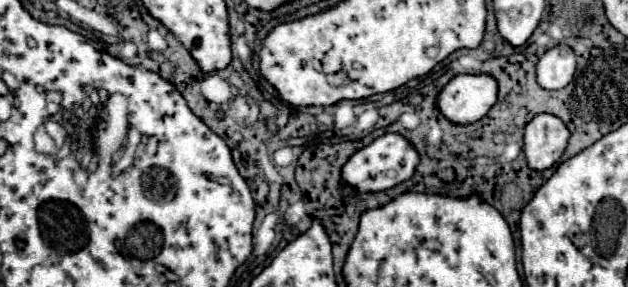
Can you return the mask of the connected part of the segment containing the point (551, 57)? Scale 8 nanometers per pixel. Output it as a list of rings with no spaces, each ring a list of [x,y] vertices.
[[[556,45],[548,49],[538,65],[536,65],[536,75],[538,75],[538,85],[554,91],[566,87],[576,73],[576,55],[568,45]]]

